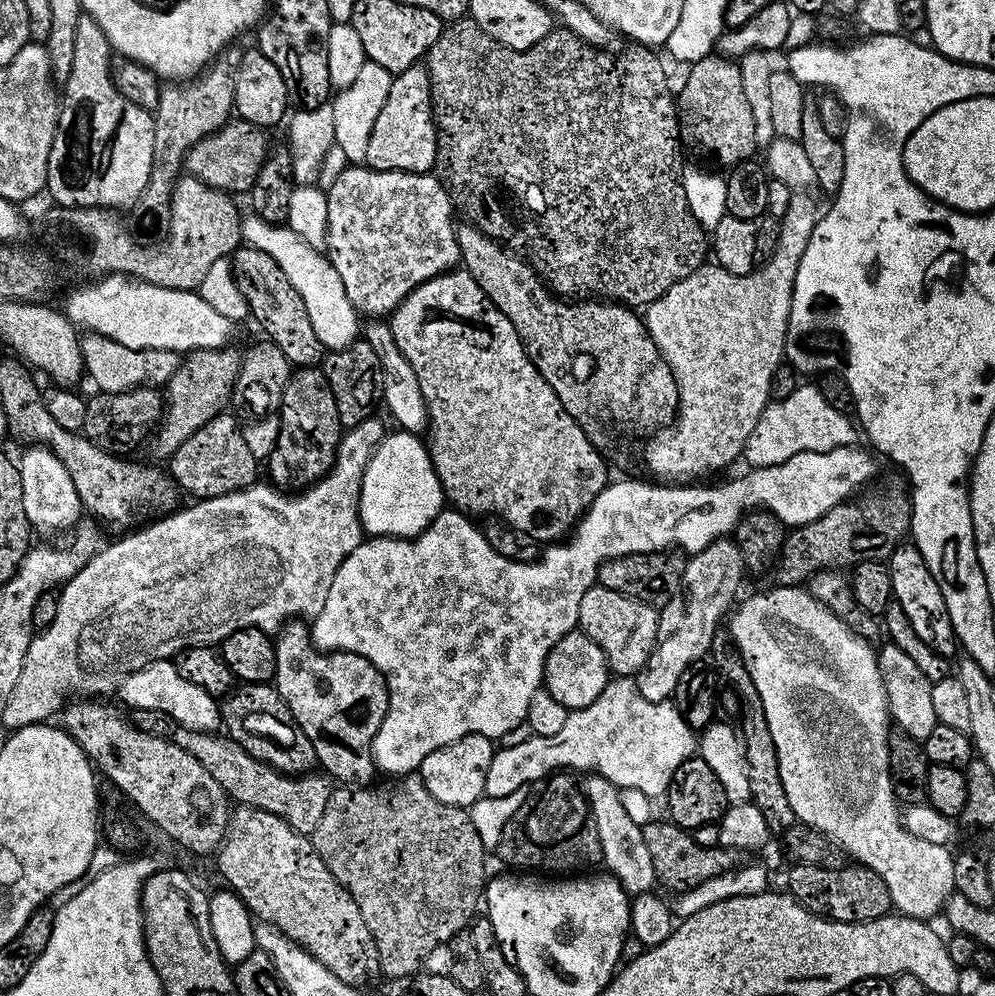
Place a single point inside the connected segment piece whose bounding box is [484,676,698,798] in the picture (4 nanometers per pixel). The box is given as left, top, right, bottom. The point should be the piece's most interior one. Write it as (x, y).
(634, 743)

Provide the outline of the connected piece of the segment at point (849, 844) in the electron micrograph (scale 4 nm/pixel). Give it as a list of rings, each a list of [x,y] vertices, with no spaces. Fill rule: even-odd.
[[[793,586],[790,588],[769,587],[769,592],[760,592],[749,600],[741,599],[735,605],[731,613],[732,628],[730,627],[730,639],[736,645],[742,662],[754,682],[754,690],[760,699],[759,707],[766,714],[766,726],[770,726],[770,738],[774,738],[774,750],[778,754],[778,774],[782,774],[782,786],[786,786],[786,798],[794,810],[797,821],[808,824],[811,828],[822,830],[830,838],[834,838],[845,853],[855,863],[863,864],[864,867],[874,870],[882,882],[890,890],[892,907],[899,915],[912,916],[915,920],[927,921],[941,911],[944,903],[954,891],[954,862],[953,853],[947,847],[934,845],[925,839],[916,838],[901,820],[901,805],[892,779],[892,771],[888,765],[888,733],[890,731],[890,717],[888,714],[888,703],[886,702],[886,690],[882,686],[882,674],[878,674],[878,662],[876,661],[877,649],[871,648],[869,641],[860,636],[851,628],[846,621],[838,618],[822,602],[818,602],[809,594],[807,587]]]

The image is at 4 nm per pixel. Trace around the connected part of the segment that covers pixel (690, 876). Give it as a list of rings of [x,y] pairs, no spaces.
[[[653,818],[650,823],[643,825],[646,846],[650,846],[650,858],[654,858],[656,879],[661,885],[679,894],[698,886],[702,882],[710,882],[710,878],[718,878],[718,874],[732,872],[745,863],[745,853],[736,848],[707,848],[694,842],[691,831],[673,824],[671,819]]]

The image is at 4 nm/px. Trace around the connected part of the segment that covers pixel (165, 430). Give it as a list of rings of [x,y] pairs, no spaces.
[[[227,346],[216,349],[198,349],[187,353],[180,361],[180,369],[173,374],[166,385],[166,403],[162,419],[147,441],[146,449],[156,462],[167,461],[169,456],[194,434],[194,430],[202,430],[210,418],[225,411],[232,403],[234,382],[240,373],[242,359],[241,349]]]

